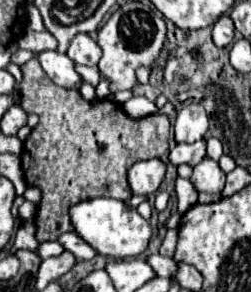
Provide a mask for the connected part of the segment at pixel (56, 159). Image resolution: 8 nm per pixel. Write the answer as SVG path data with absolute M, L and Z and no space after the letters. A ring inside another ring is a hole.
M35 57L21 65L21 71L23 79L17 87L19 105L27 113L39 115L39 125L23 143L25 151L21 155L27 183L37 183L43 191L43 199L37 207L37 241L55 241L59 233L73 231L69 219L71 205L93 197L113 197L119 201L131 197L127 169L135 161L153 157L165 159L169 145L169 119L159 113L131 119L117 103L105 99L91 105L83 101L79 91L55 85ZM43 161L49 165L47 171L53 169L55 177L45 173Z

